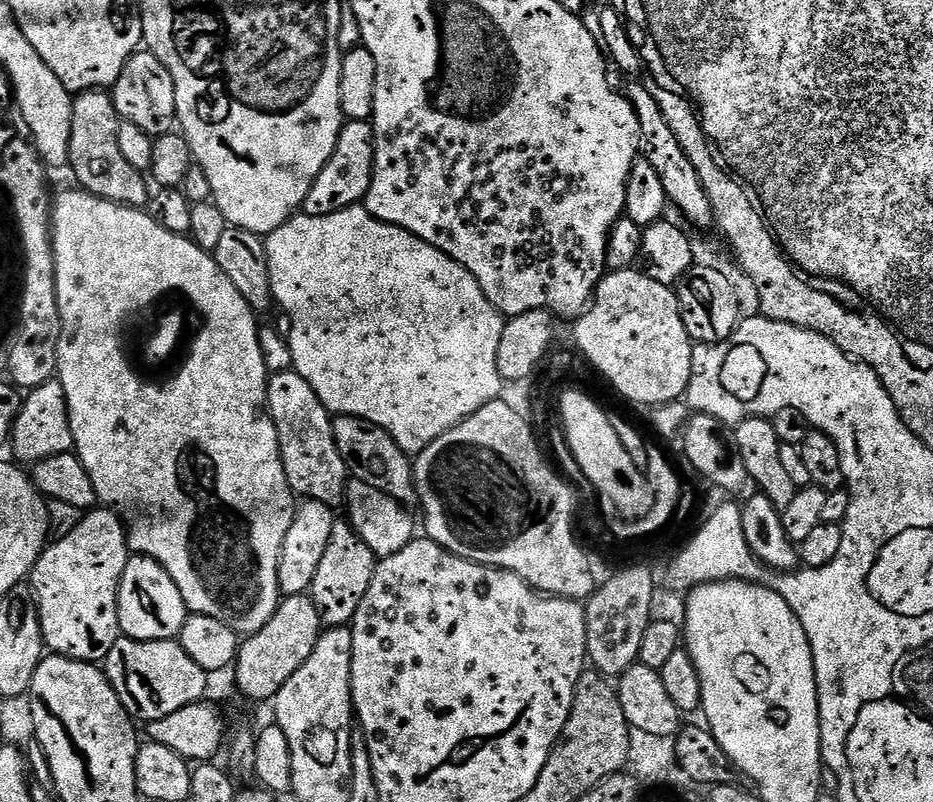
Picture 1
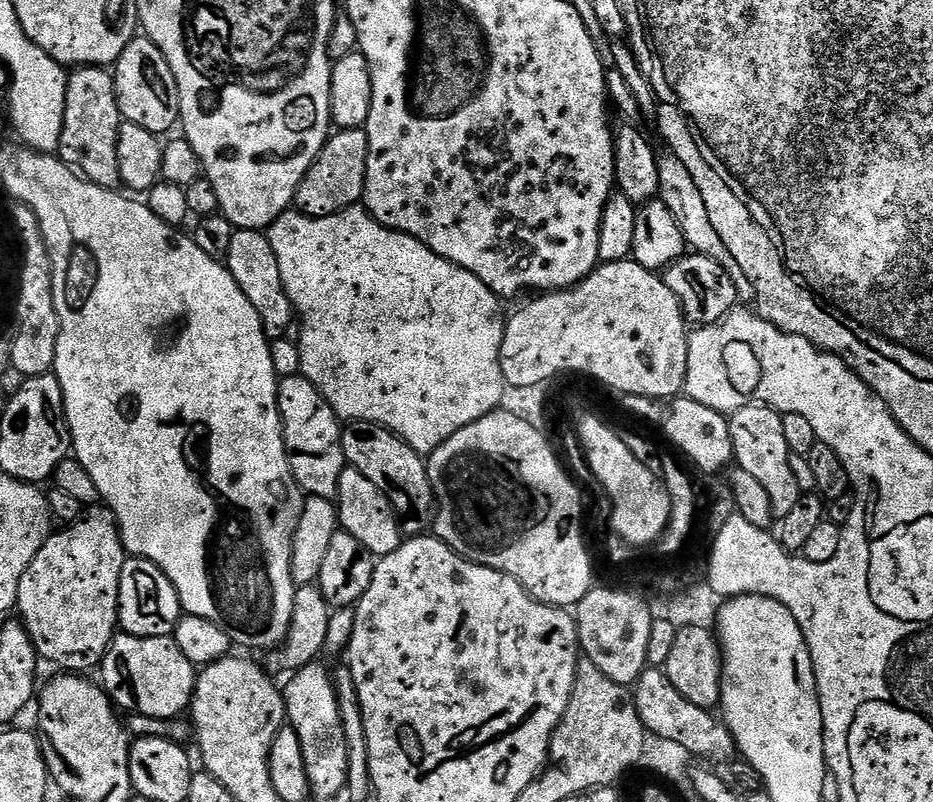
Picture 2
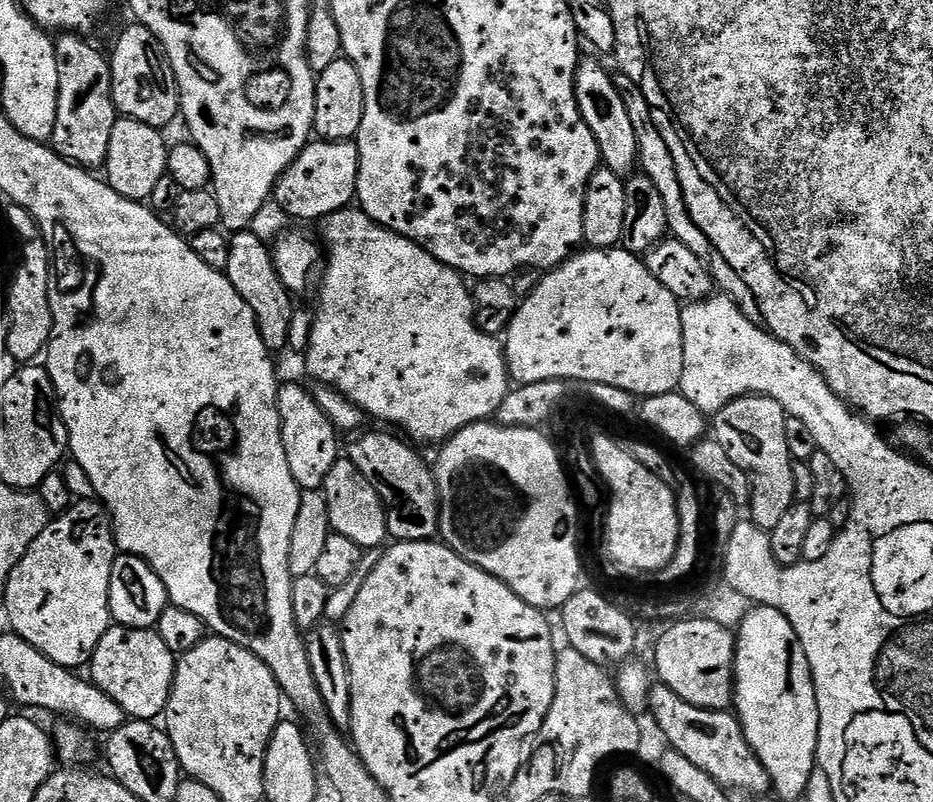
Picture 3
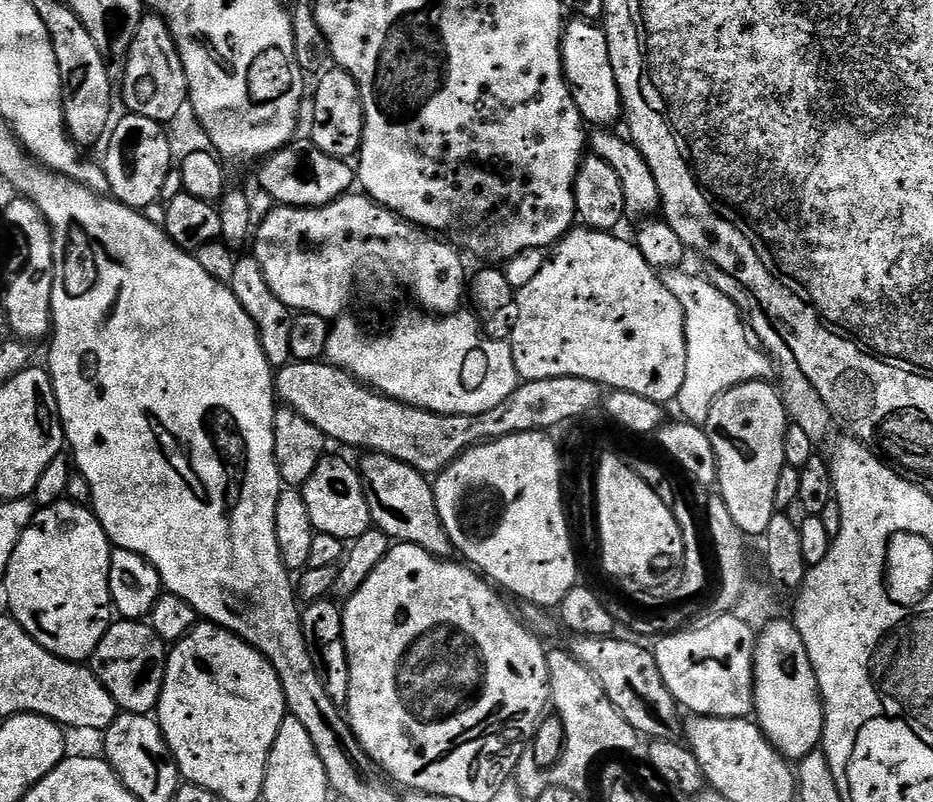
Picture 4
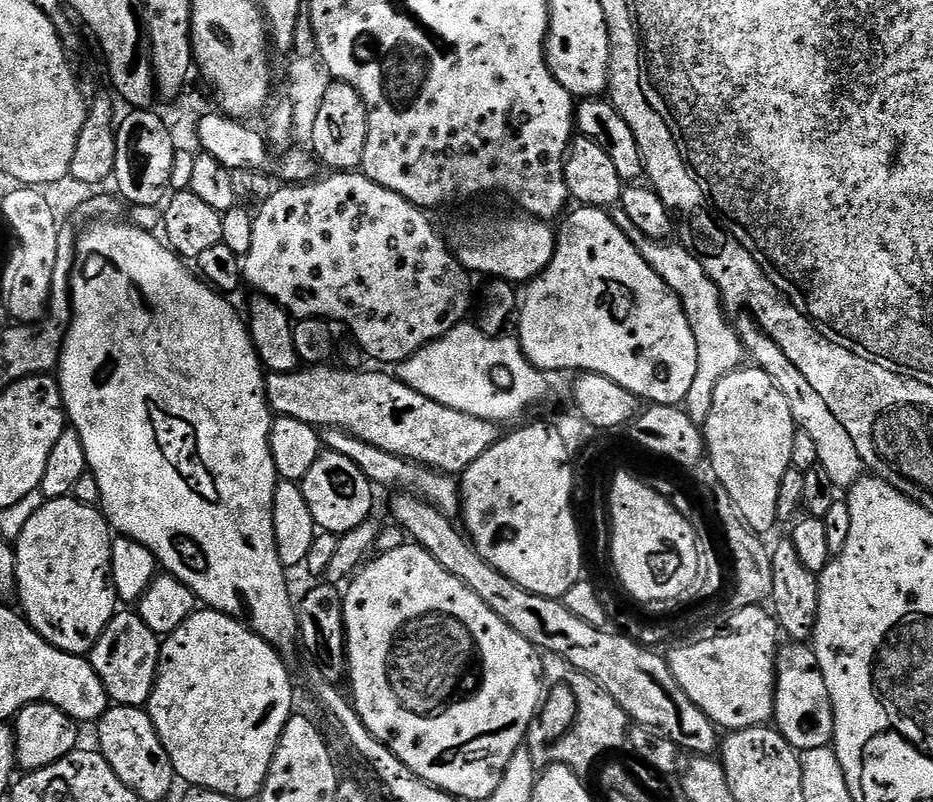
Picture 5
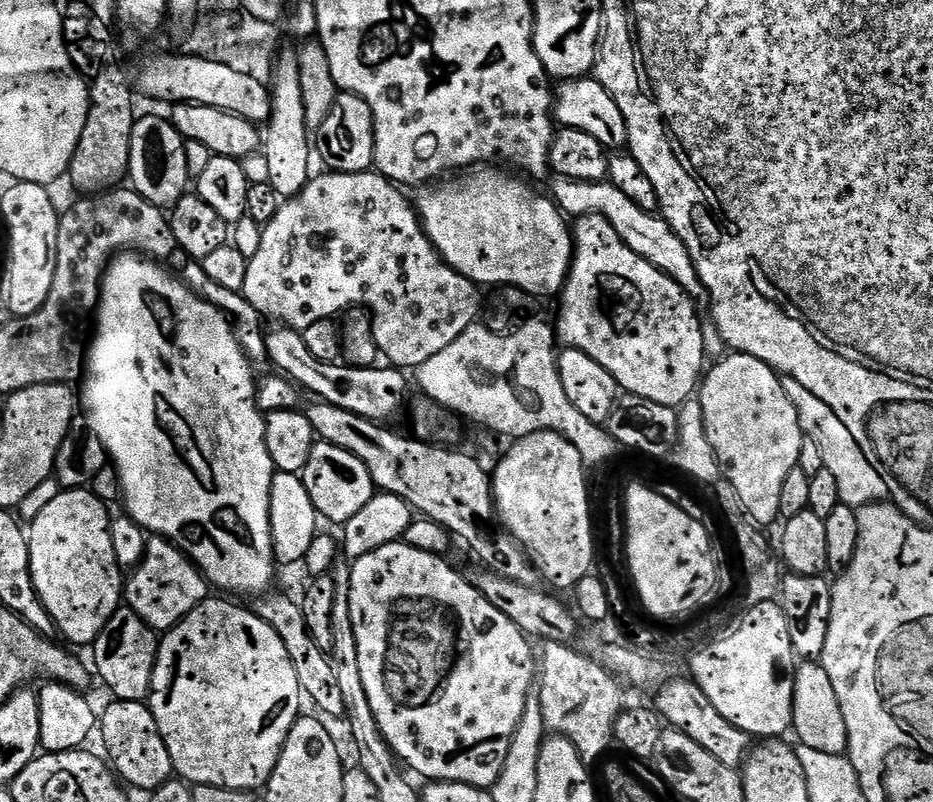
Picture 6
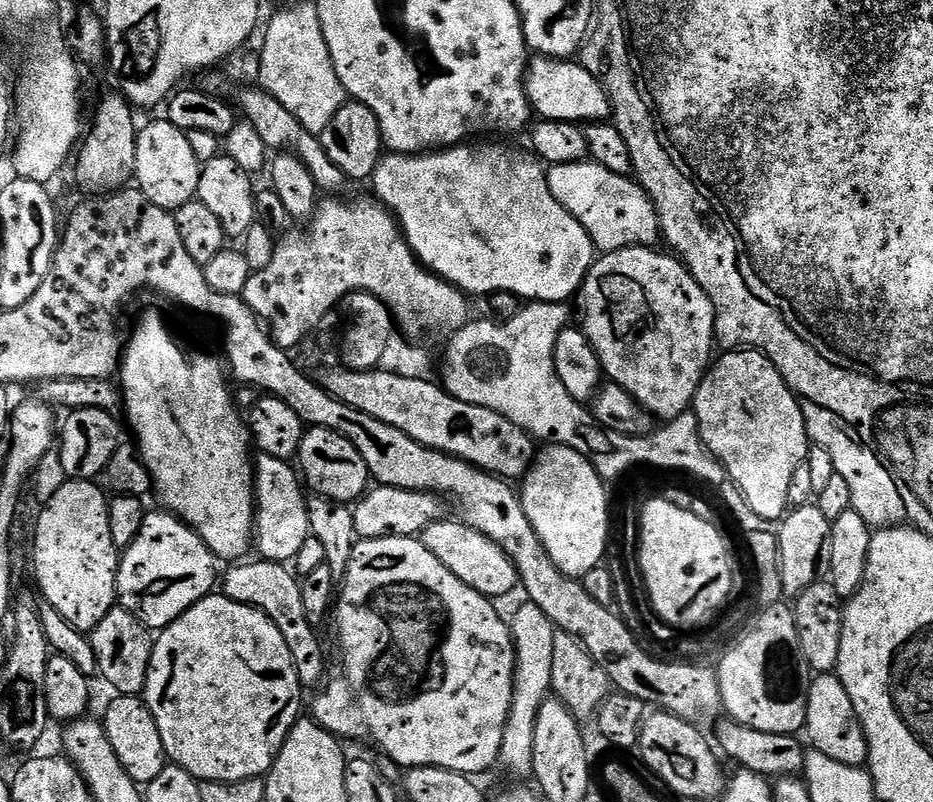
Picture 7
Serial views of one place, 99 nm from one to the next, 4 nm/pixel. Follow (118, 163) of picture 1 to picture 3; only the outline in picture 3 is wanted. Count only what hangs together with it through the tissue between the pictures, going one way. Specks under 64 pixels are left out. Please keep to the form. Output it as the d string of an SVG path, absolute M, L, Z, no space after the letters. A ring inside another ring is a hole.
M60 34L54 40L58 62L58 114L51 147L64 160L81 168L100 170L107 165L110 138L118 119L112 97L112 65L94 45L80 34Z

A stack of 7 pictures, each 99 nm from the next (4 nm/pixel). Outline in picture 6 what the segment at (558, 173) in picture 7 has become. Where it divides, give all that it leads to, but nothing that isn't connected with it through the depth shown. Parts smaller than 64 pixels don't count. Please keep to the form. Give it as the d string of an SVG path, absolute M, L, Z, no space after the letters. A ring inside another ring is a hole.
M557 179L555 183L550 196L556 201L556 207L564 213L565 217L589 216L592 212L605 216L622 238L622 242L630 246L630 250L634 250L634 254L646 258L658 270L674 278L674 282L678 282L678 286L686 290L691 300L697 302L708 300L708 292L698 278L698 270L690 258L690 250L686 250L682 238L678 238L676 231L659 215L644 212L638 206L634 206L634 202L630 202L630 198L626 198L626 194L622 194L622 190L618 190L610 182L591 184Z

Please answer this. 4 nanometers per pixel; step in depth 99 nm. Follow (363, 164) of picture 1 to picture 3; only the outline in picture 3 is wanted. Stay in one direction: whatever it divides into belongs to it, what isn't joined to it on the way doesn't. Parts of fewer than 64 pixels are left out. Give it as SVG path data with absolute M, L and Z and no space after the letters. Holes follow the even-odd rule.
M317 139L310 142L300 152L296 163L284 171L280 183L276 185L274 200L293 221L296 219L323 222L356 200L359 170L360 154L355 142Z

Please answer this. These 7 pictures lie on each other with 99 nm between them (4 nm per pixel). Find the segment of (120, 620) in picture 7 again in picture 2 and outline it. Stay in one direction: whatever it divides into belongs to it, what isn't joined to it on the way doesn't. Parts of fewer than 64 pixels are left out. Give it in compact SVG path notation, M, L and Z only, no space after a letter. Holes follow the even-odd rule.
M117 634L112 638L112 645L100 663L98 675L101 676L102 687L117 709L125 708L128 714L149 716L159 720L175 721L180 711L187 709L192 700L192 691L196 688L197 669L178 650L172 636L130 636Z

